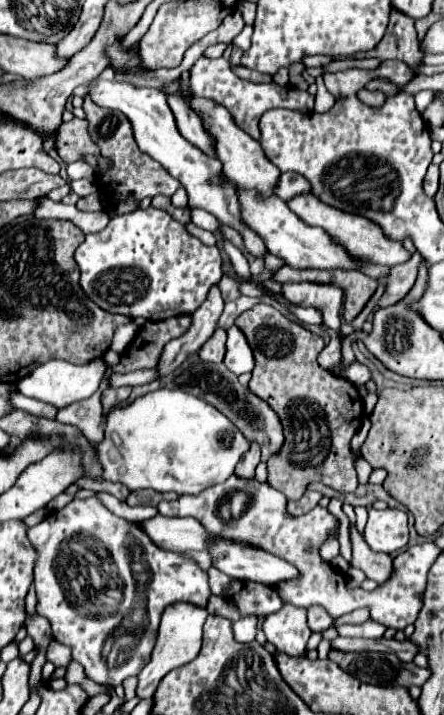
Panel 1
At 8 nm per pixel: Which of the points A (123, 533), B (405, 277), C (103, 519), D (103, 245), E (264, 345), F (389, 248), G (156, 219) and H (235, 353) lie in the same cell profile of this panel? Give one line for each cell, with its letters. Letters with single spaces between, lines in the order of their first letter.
A C
B
D G
E
F
H

